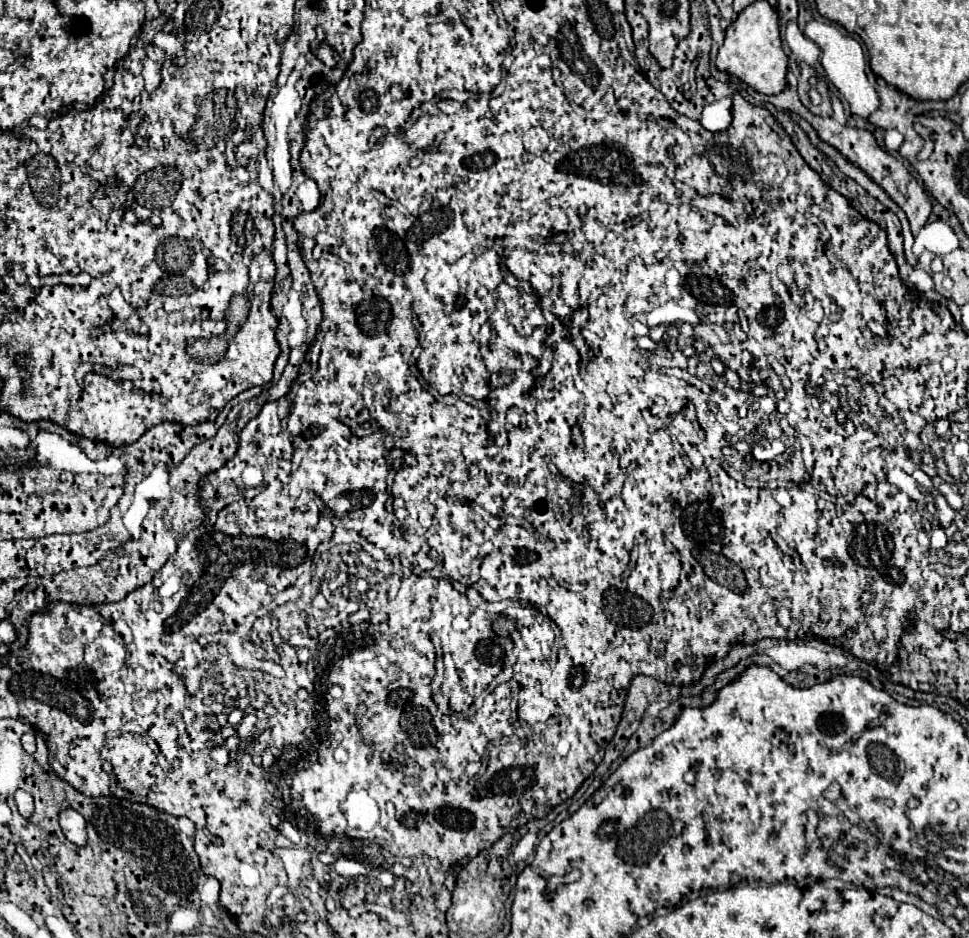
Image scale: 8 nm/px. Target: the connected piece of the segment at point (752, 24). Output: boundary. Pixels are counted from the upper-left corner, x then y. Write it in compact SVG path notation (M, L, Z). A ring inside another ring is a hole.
M756 1L738 13L736 21L726 29L726 39L718 51L716 67L742 79L758 93L778 95L786 87L788 57L782 49L776 7L772 7L768 1Z

